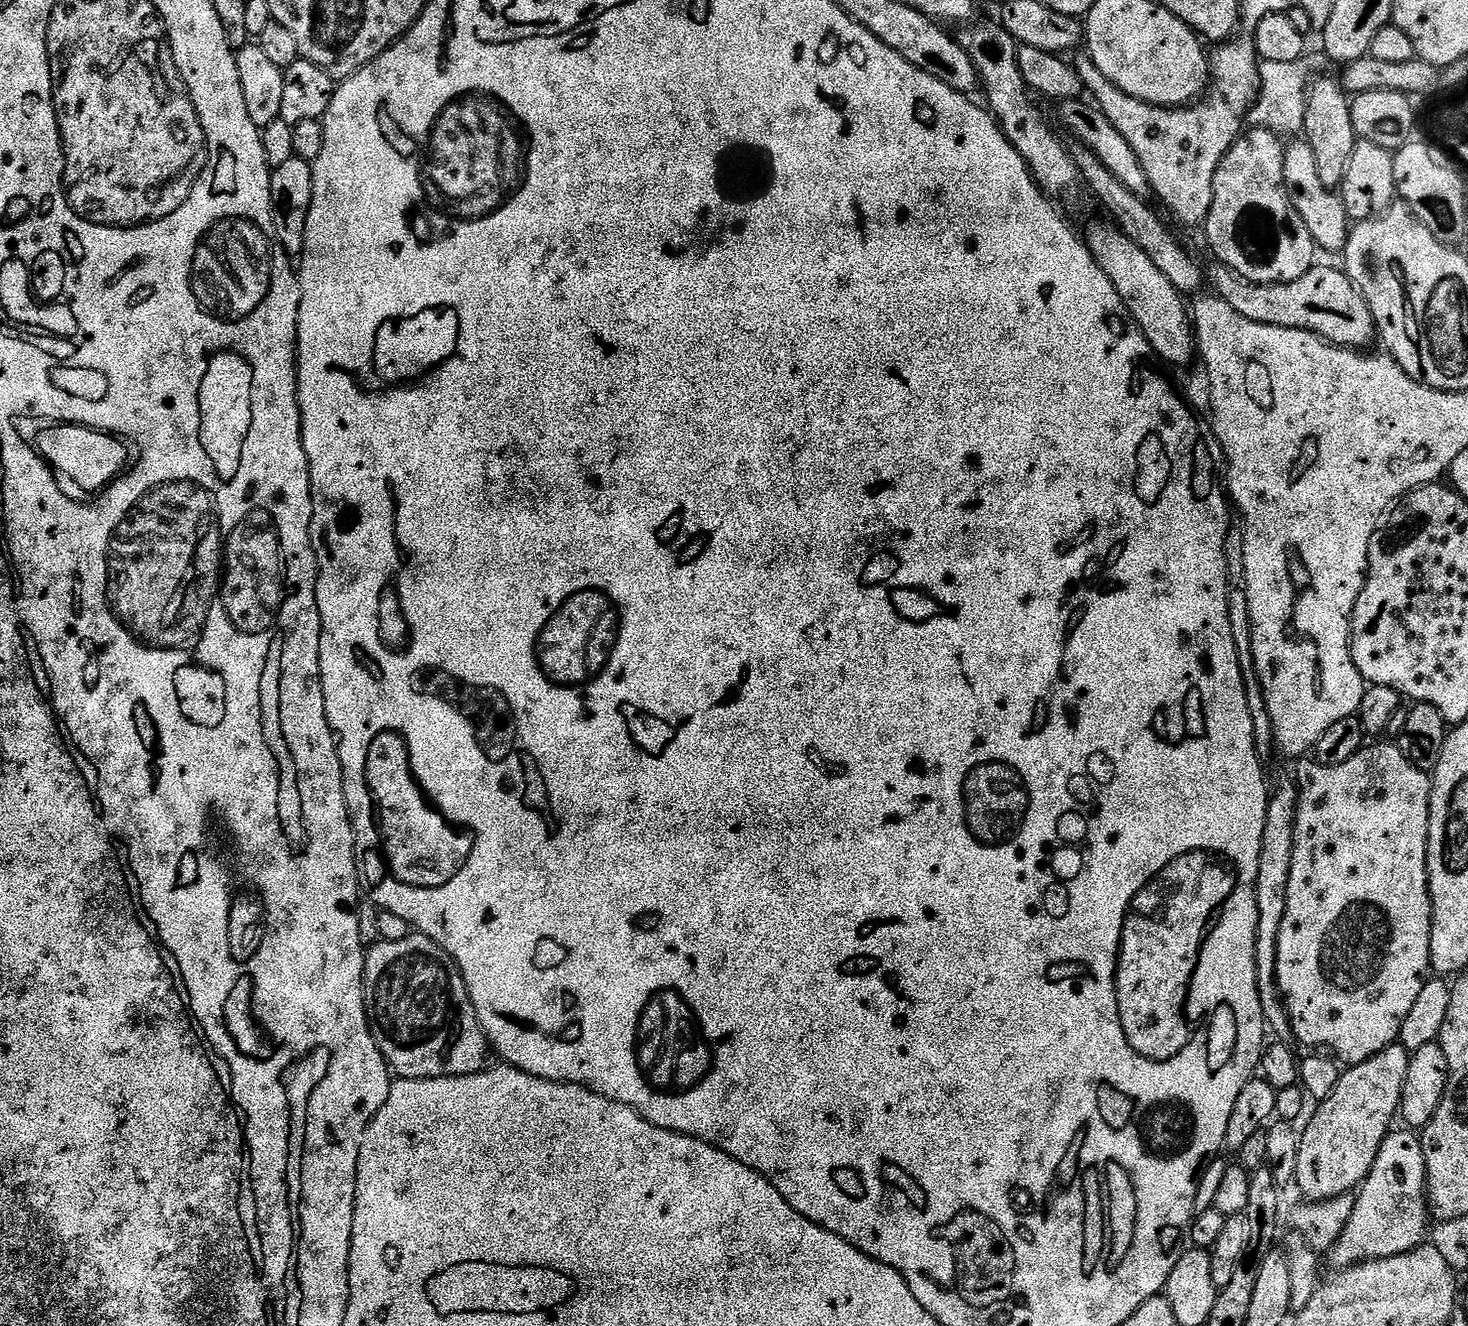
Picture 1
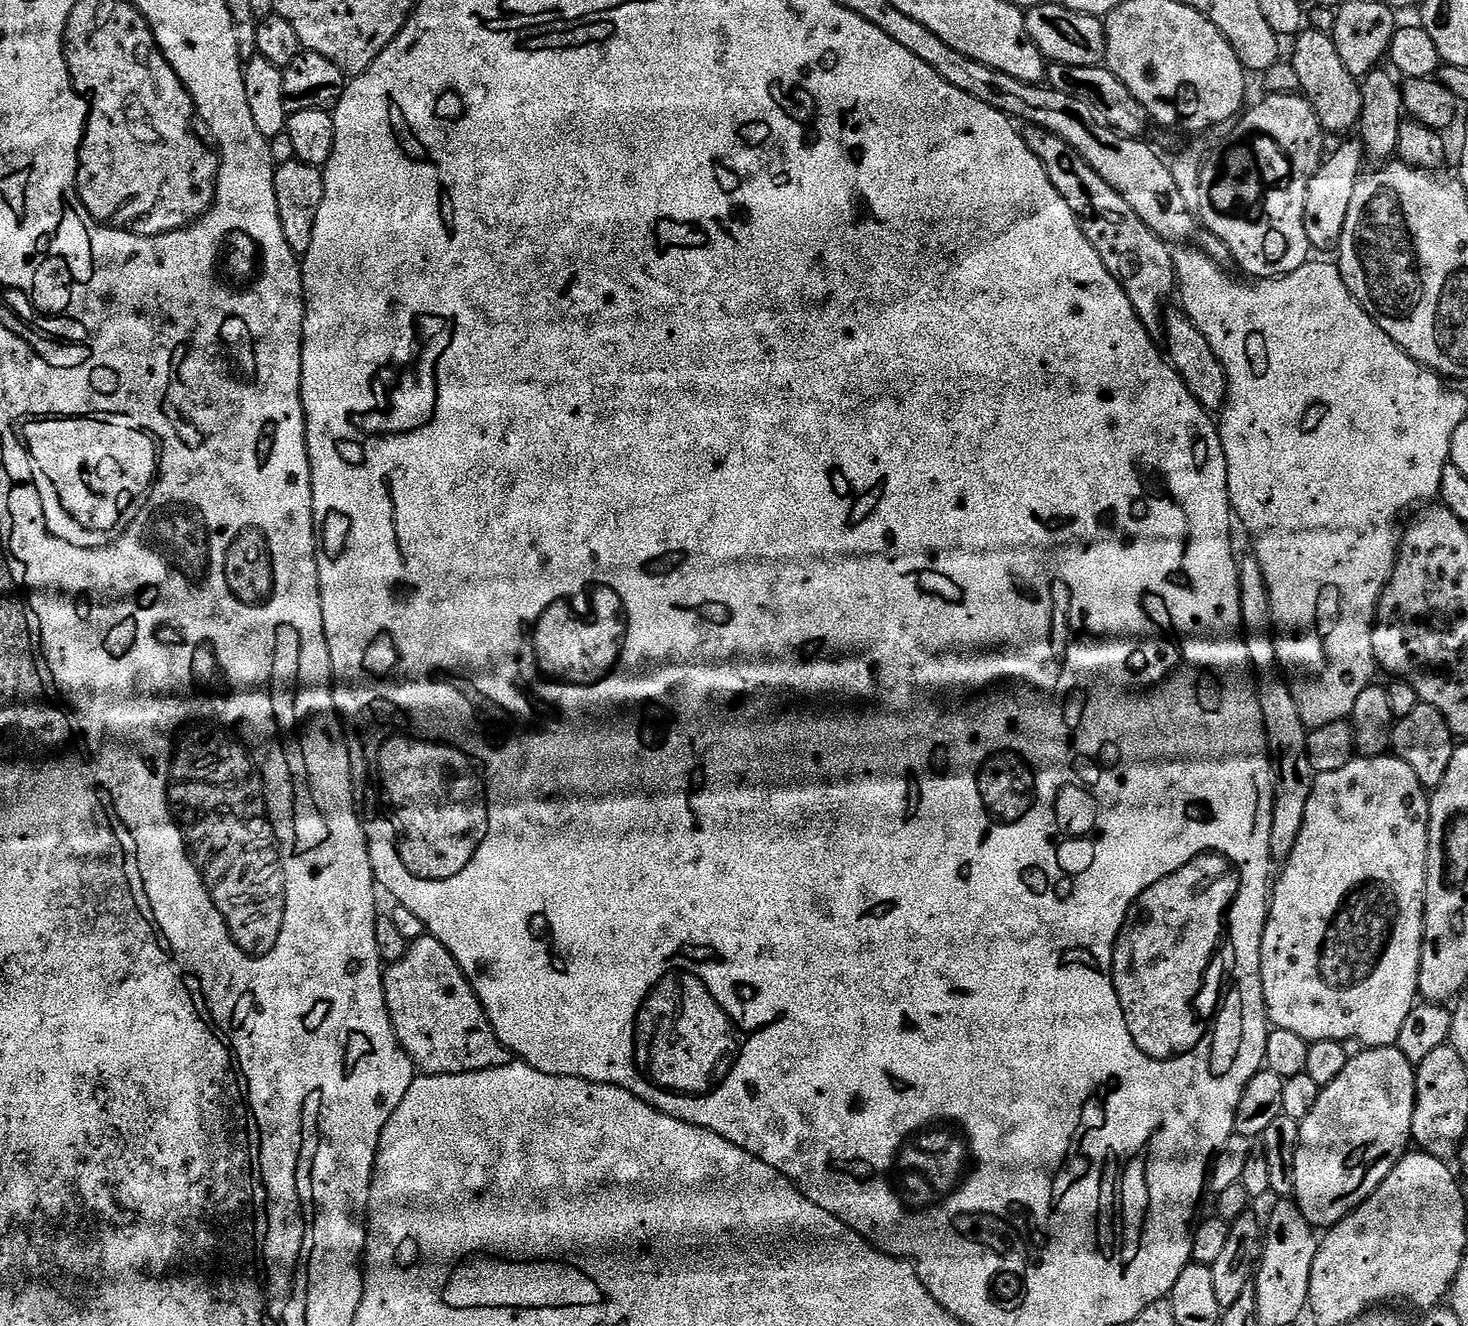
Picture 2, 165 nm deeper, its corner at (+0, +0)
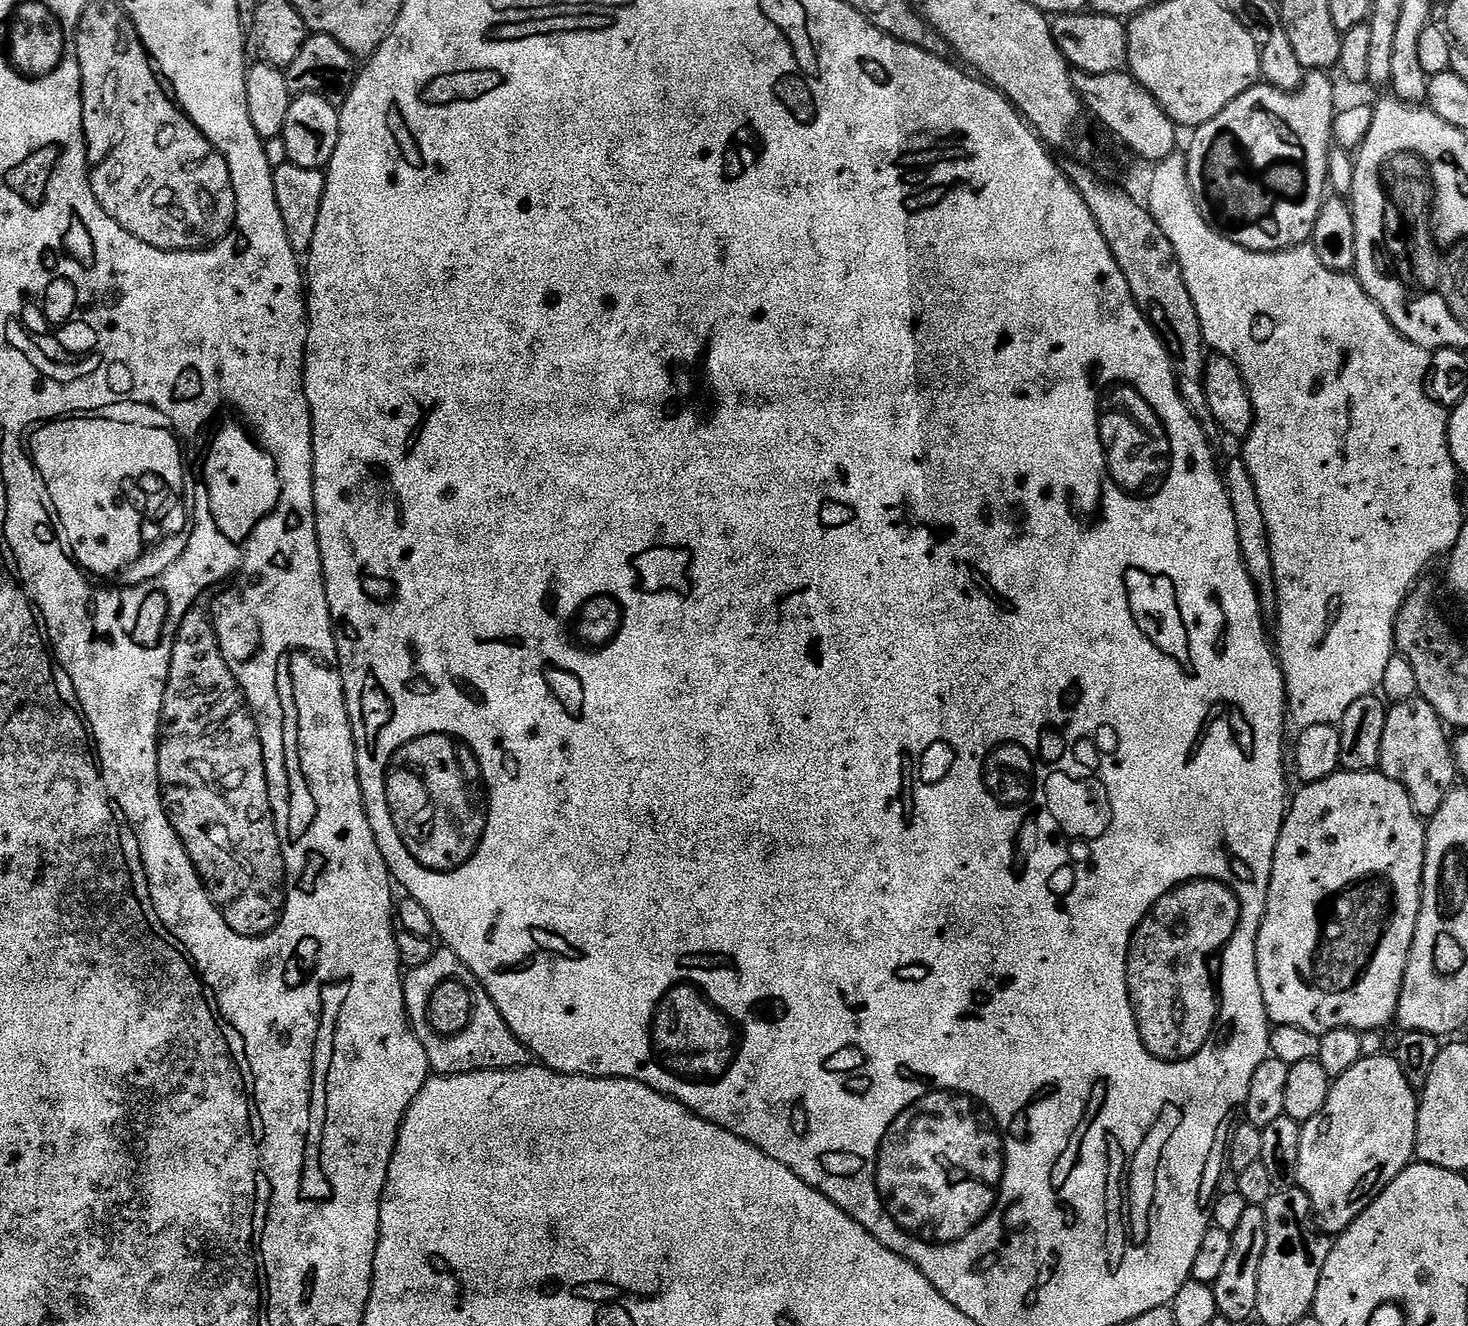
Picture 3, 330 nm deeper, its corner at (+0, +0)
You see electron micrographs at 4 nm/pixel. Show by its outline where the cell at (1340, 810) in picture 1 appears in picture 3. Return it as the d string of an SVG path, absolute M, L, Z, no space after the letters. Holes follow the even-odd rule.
M1379 770L1370 772L1335 772L1322 782L1305 784L1296 797L1291 797L1286 808L1284 825L1274 850L1272 877L1266 898L1264 921L1256 943L1256 965L1258 982L1262 986L1262 998L1273 1025L1285 1024L1310 1030L1310 1034L1321 1037L1330 1030L1353 1028L1358 1033L1381 1031L1396 1020L1402 982L1408 965L1408 955L1414 942L1414 930L1418 926L1420 913L1420 890L1424 886L1424 838L1425 821L1414 810L1410 794L1394 778Z

